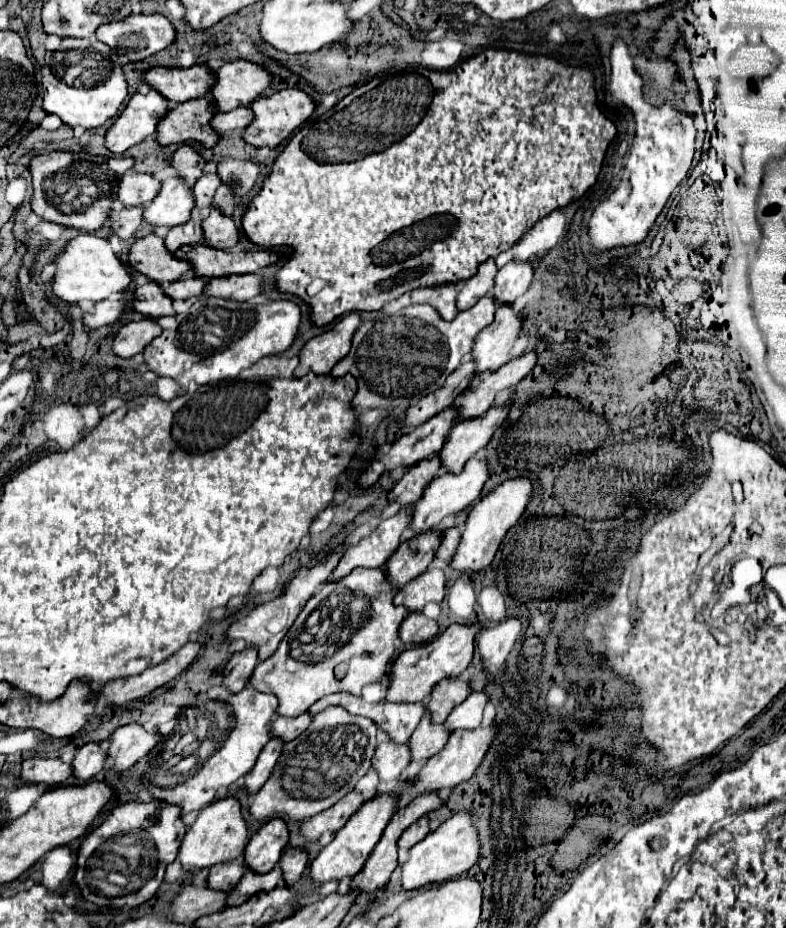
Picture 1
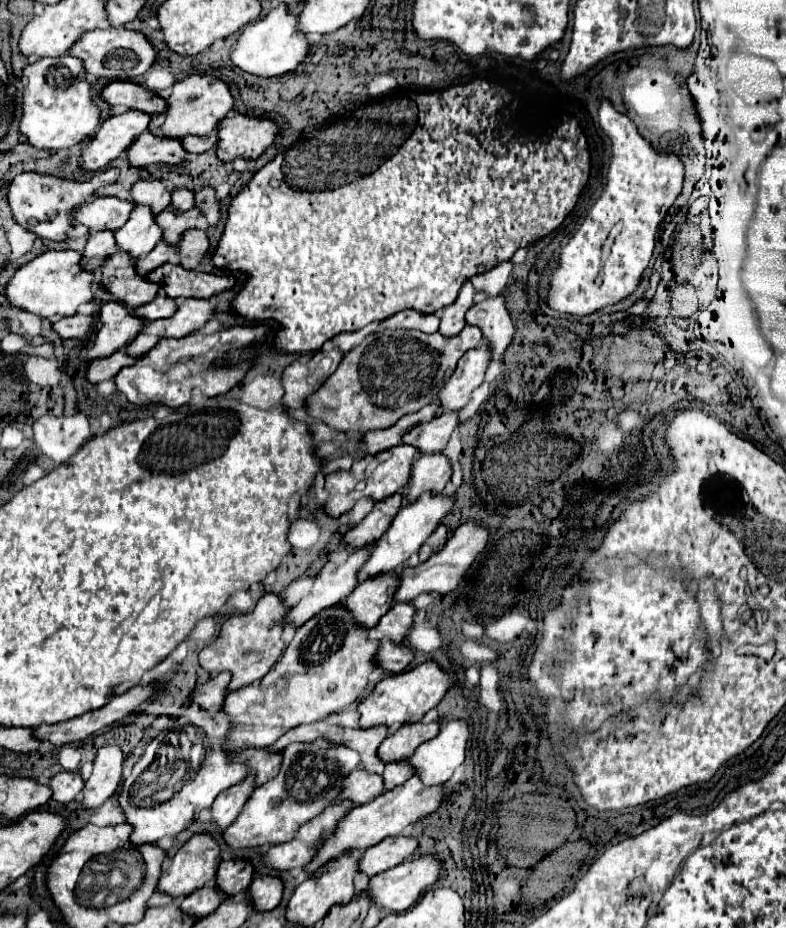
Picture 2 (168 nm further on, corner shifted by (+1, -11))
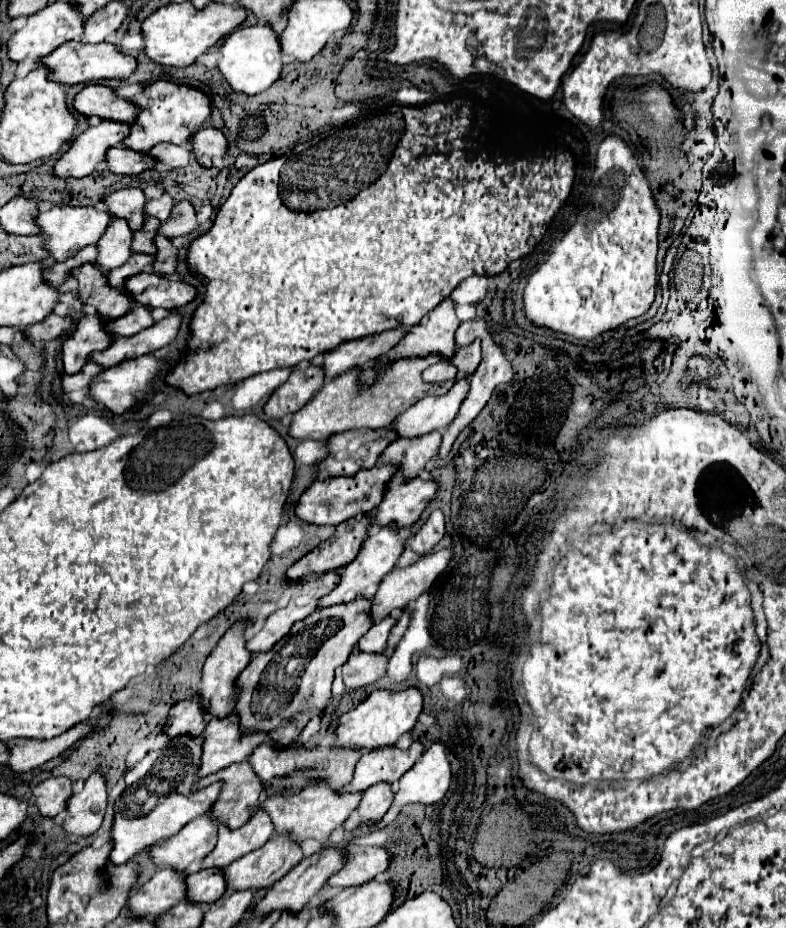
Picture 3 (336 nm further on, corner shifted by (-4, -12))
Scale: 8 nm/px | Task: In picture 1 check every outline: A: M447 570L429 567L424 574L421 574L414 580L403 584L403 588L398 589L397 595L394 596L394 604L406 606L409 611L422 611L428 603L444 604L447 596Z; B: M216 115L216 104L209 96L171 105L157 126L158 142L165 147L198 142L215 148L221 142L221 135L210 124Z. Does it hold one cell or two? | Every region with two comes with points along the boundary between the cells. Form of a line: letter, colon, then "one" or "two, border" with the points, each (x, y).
A: one
B: one

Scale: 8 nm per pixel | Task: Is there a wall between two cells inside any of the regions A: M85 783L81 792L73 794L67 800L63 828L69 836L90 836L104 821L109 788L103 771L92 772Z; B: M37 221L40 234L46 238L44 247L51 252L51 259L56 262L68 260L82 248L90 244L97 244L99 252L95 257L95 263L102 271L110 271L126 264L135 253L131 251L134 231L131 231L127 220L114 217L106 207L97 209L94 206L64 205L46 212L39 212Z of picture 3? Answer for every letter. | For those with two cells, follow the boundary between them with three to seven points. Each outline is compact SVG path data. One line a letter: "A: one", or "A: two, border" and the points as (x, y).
A: one
B: two, border (115, 217), (106, 227), (97, 243)

